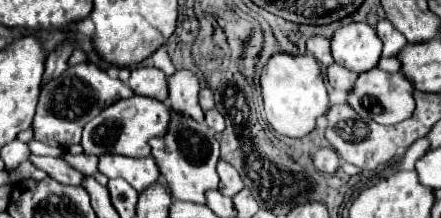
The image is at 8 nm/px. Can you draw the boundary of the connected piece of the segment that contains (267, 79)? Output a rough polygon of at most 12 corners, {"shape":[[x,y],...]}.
{"shape":[[274,54],[260,74],[270,126],[306,136],[328,110],[310,54]]}

